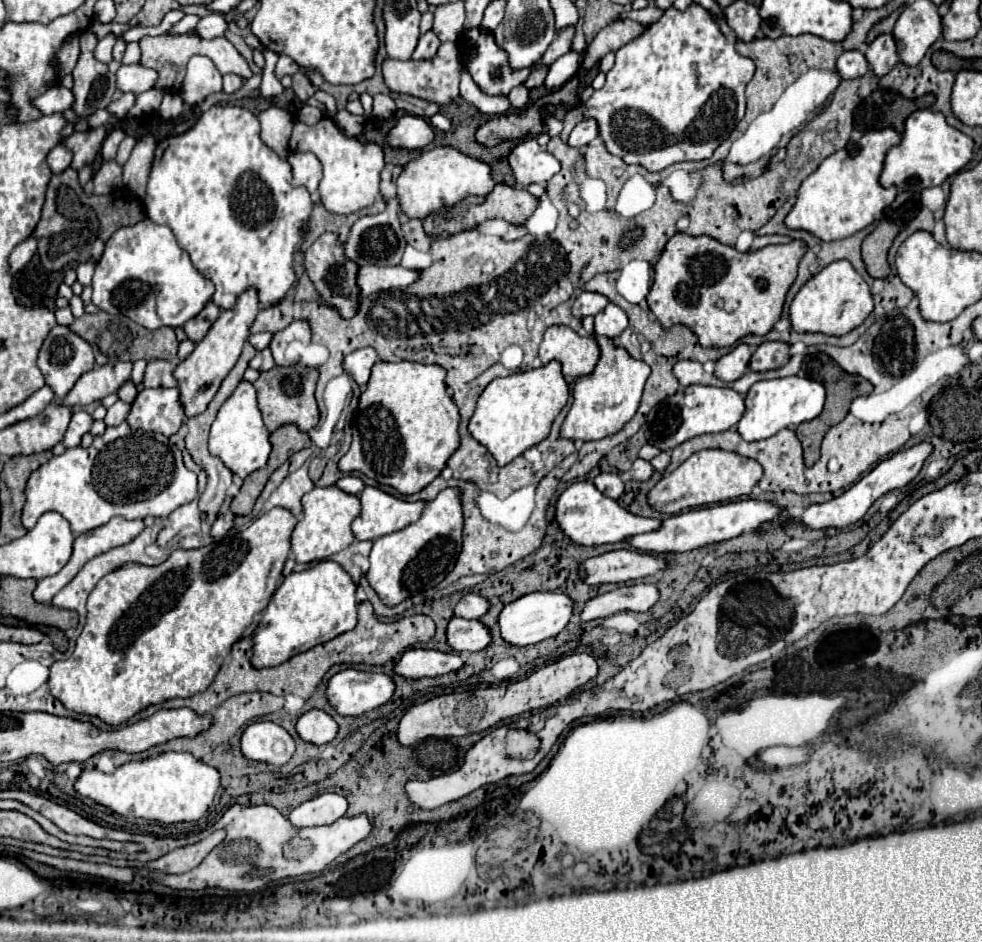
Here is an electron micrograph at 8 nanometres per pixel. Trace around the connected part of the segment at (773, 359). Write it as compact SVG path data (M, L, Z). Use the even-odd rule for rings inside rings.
M764 341L752 353L752 359L748 363L748 369L750 371L778 369L778 367L782 367L782 365L788 363L788 359L790 359L788 349L790 349L788 343L782 343L782 341Z

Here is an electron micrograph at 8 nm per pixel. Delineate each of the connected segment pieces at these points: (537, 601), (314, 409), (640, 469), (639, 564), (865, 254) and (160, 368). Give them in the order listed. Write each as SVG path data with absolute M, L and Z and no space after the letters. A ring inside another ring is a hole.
M536 591L528 593L514 603L506 605L500 613L500 633L510 645L534 645L544 639L556 637L570 621L574 609L574 601L568 595L562 593L546 593L546 591Z
M302 365L272 367L270 371L260 373L260 377L254 381L254 387L258 391L258 407L262 411L268 433L274 433L282 425L296 425L300 431L308 433L318 425L320 411L314 399L316 381L318 381L318 371Z
M636 459L636 461L632 463L632 469L630 469L630 477L632 477L632 479L636 479L636 481L646 481L646 479L650 479L652 473L654 473L654 469L652 469L652 465L650 465L648 461Z
M610 551L588 559L580 565L582 579L590 585L600 583L624 583L630 579L642 579L646 575L658 575L668 567L666 559L658 559L650 553L638 551Z
M884 217L876 225L876 229L864 239L864 243L862 243L862 259L864 259L866 271L874 279L886 279L886 275L890 273L886 255L888 255L888 249L892 247L892 241L894 241L894 237L898 235L900 229L902 229L900 225L896 225L888 217Z
M150 361L144 375L144 387L176 387L172 371L174 365L170 361Z

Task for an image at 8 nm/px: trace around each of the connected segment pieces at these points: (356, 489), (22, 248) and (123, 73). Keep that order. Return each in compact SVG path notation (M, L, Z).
M344 475L338 483L336 483L338 489L342 489L344 493L348 495L360 495L362 489L364 489L364 483L360 477L352 477L352 475Z
M28 237L26 241L22 241L14 251L12 251L12 255L10 255L10 271L12 273L18 273L30 259L32 259L32 255L36 253L36 247L38 247L38 241L36 241L36 237Z
M130 65L130 67L120 67L116 71L116 83L120 91L132 91L132 93L142 93L148 91L150 87L154 87L154 83L150 85L150 79L158 77L156 71L150 71L142 65Z

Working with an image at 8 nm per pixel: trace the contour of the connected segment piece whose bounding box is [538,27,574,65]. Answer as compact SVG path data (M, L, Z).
M568 27L566 31L558 33L556 39L554 39L554 43L550 43L548 51L544 53L544 57L542 57L538 63L540 63L540 65L550 65L550 63L554 63L560 55L564 55L566 51L570 51L572 39L574 39L574 27Z

